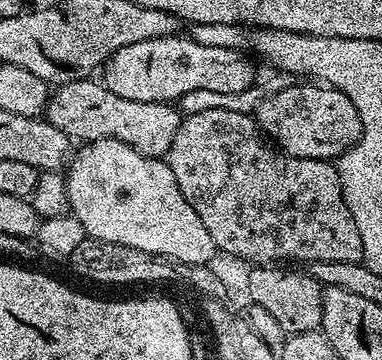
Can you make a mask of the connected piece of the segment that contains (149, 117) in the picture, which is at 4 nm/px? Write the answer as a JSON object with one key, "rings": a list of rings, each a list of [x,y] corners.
{"rings":[[[88,78],[58,85],[48,95],[45,118],[76,141],[120,140],[141,154],[163,158],[179,129],[181,112],[175,108],[174,103],[161,100],[133,102],[133,98],[121,98],[98,79]]]}

